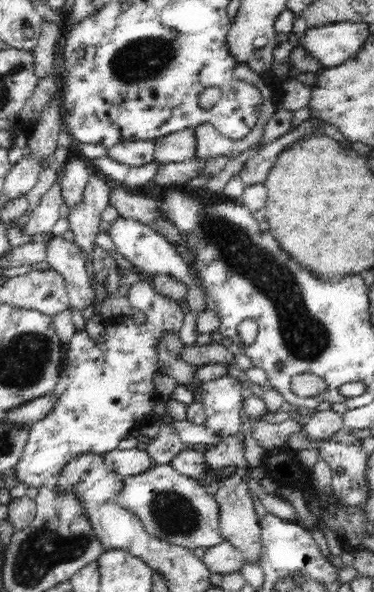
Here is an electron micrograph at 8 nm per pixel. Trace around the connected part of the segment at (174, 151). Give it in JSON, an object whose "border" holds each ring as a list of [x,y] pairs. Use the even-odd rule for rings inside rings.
{"border":[[[184,129],[155,139],[154,142],[154,159],[158,163],[182,163],[182,161],[195,158],[196,138],[194,129]]]}

